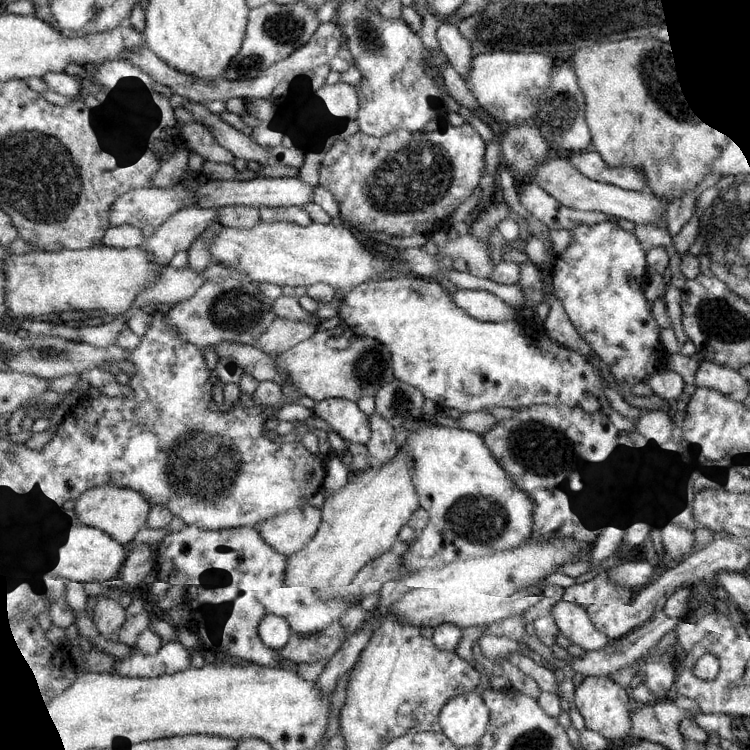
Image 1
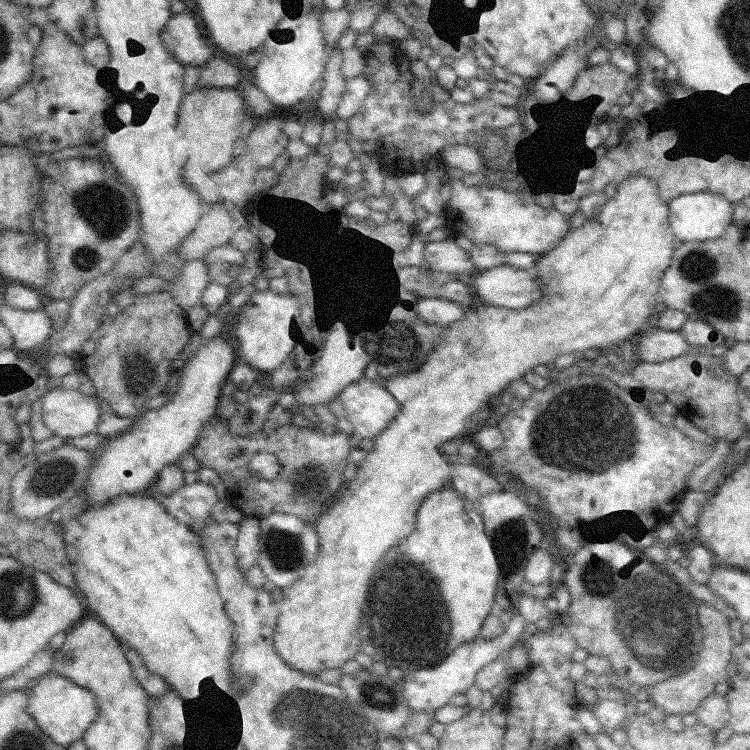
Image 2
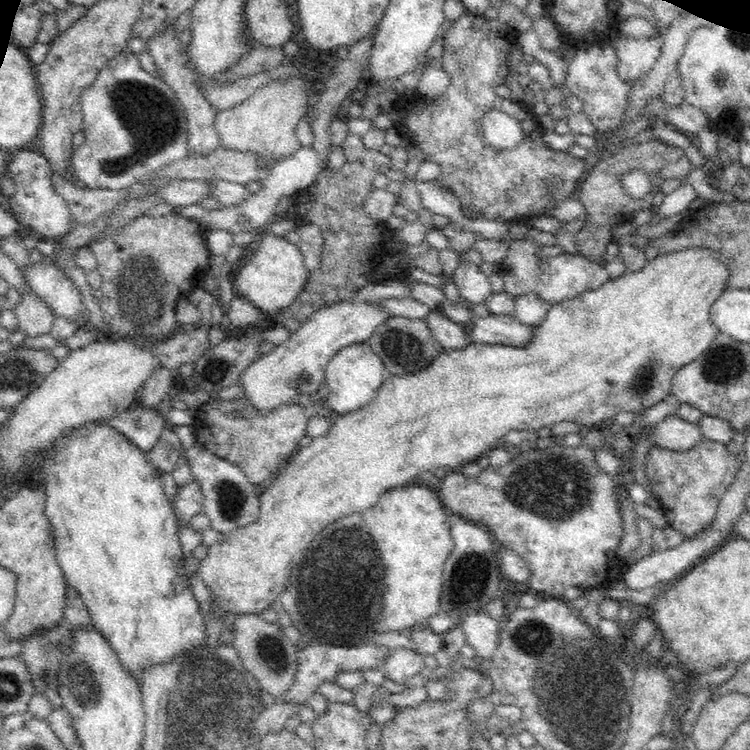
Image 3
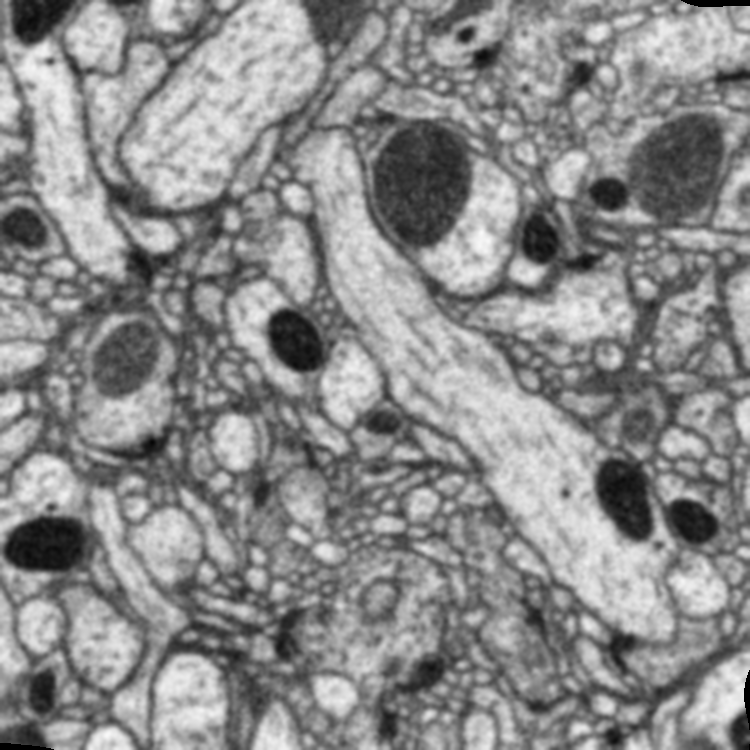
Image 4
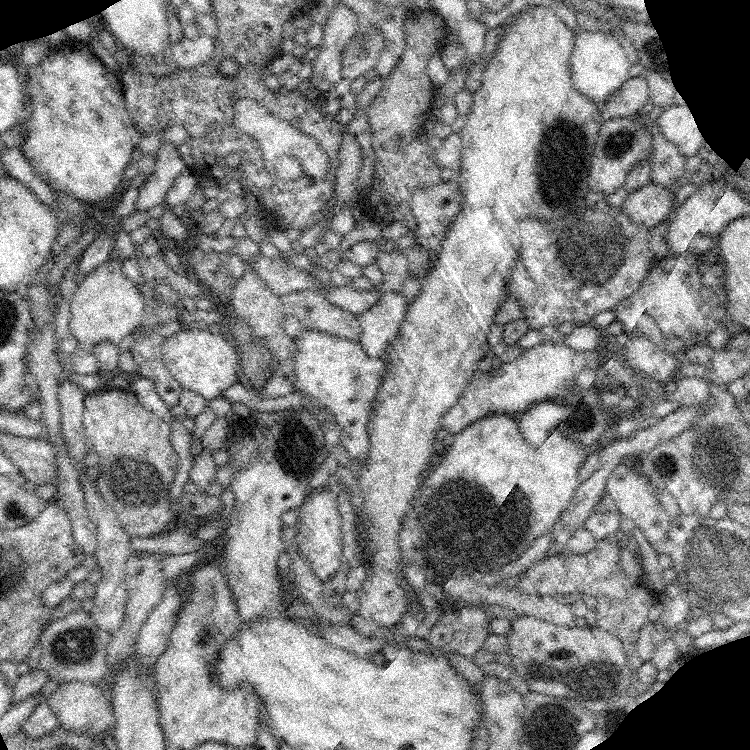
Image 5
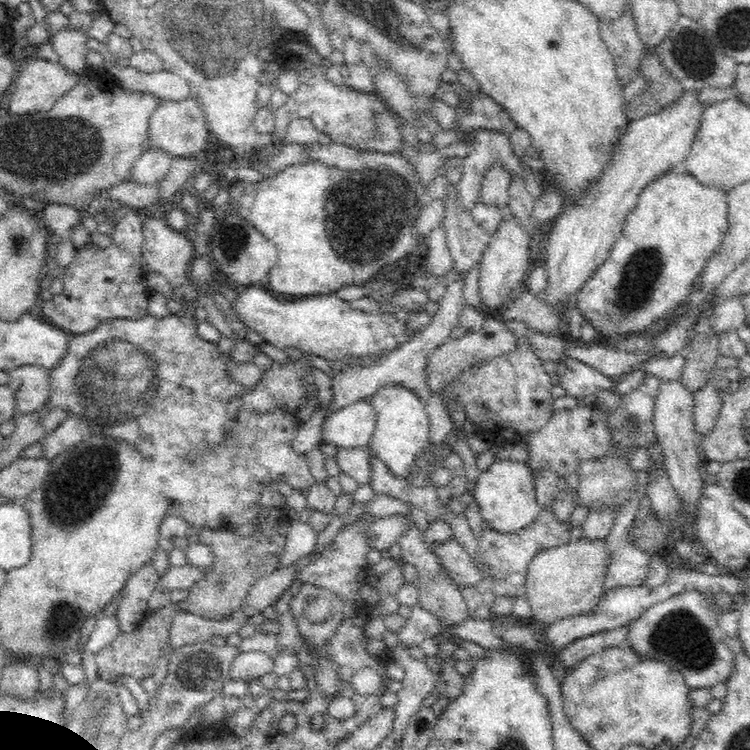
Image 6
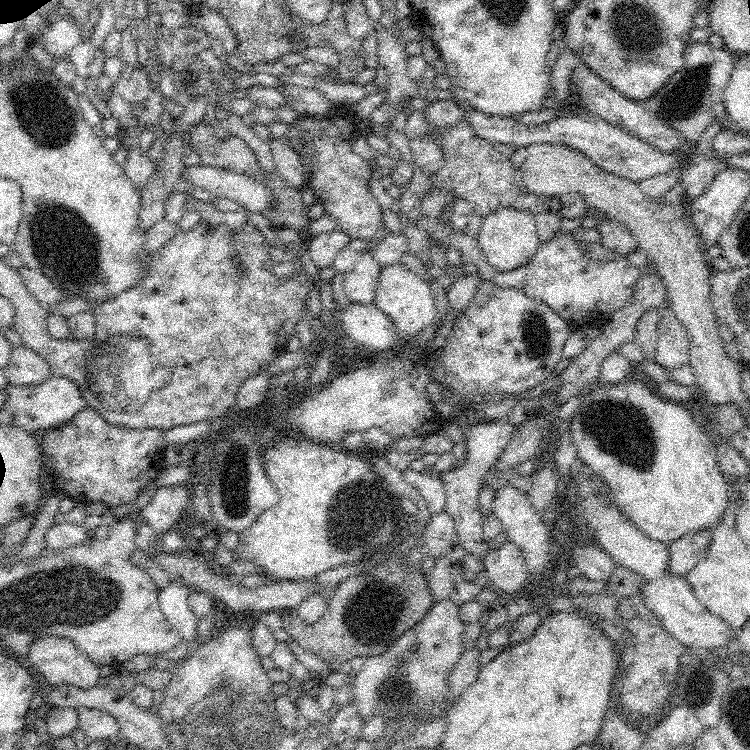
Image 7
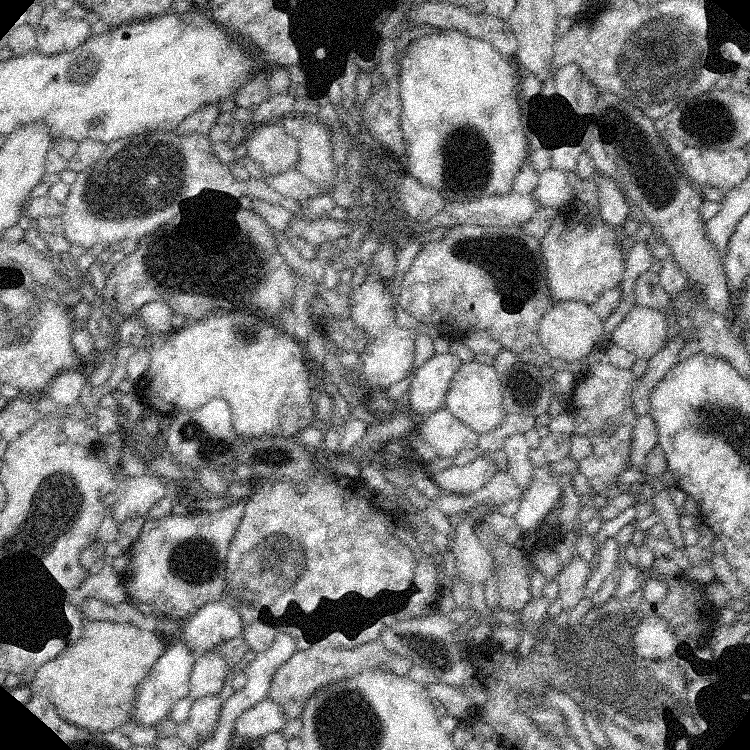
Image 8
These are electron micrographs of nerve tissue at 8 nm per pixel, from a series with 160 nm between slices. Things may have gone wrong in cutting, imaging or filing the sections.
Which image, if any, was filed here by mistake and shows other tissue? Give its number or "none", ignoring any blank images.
1

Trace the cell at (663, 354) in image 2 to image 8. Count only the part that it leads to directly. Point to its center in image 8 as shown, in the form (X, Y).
(208, 675)

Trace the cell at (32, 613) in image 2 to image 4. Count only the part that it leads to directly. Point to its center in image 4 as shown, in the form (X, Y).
(5, 102)

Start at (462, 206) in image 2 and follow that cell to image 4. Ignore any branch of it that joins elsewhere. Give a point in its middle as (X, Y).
(522, 555)

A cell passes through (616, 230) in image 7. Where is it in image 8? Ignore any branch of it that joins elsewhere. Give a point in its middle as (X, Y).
(614, 209)

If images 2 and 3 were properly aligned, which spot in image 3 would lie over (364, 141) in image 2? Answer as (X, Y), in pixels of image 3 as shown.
(434, 161)

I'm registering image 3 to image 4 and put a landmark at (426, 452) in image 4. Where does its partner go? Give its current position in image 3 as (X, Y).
(452, 323)

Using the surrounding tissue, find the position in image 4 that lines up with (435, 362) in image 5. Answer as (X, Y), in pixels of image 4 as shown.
(446, 377)

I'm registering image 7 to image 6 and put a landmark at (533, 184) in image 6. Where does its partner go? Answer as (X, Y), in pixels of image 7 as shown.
(538, 561)

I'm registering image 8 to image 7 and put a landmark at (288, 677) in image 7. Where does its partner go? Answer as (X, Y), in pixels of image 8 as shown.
(73, 292)

